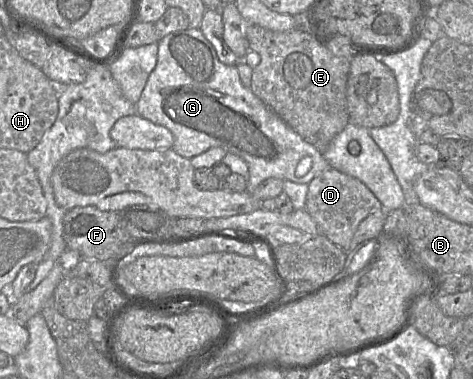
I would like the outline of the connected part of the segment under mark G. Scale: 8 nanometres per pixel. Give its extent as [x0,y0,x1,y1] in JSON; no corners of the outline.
[136,28,330,189]

